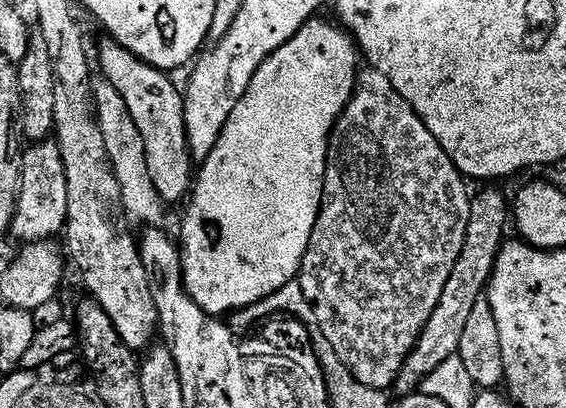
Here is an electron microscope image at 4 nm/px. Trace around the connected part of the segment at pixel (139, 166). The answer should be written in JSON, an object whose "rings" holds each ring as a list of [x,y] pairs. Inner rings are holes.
{"rings":[[[96,79],[92,83],[92,97],[96,118],[105,136],[106,152],[112,165],[117,167],[118,184],[122,188],[121,202],[126,213],[131,215],[143,212],[146,225],[158,225],[163,214],[161,210],[163,204],[155,197],[155,188],[152,186],[152,176],[149,174],[148,160],[145,157],[145,140],[142,139],[137,124],[133,122],[124,100],[118,96],[117,90],[108,81]]]}

